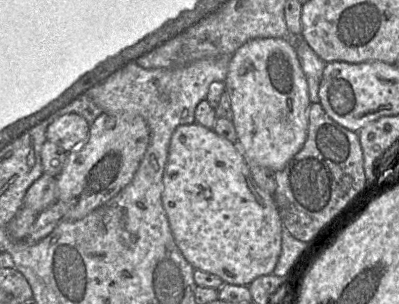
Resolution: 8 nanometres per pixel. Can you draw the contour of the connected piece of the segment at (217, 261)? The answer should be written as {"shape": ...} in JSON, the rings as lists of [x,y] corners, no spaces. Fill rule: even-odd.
{"shape":[[[196,122],[178,126],[170,140],[168,160],[163,175],[162,204],[175,243],[194,269],[200,269],[214,274],[222,279],[225,284],[239,286],[249,286],[254,279],[273,273],[282,250],[283,225],[274,197],[259,188],[255,183],[238,143],[232,143],[218,135],[213,129],[206,128]]]}

